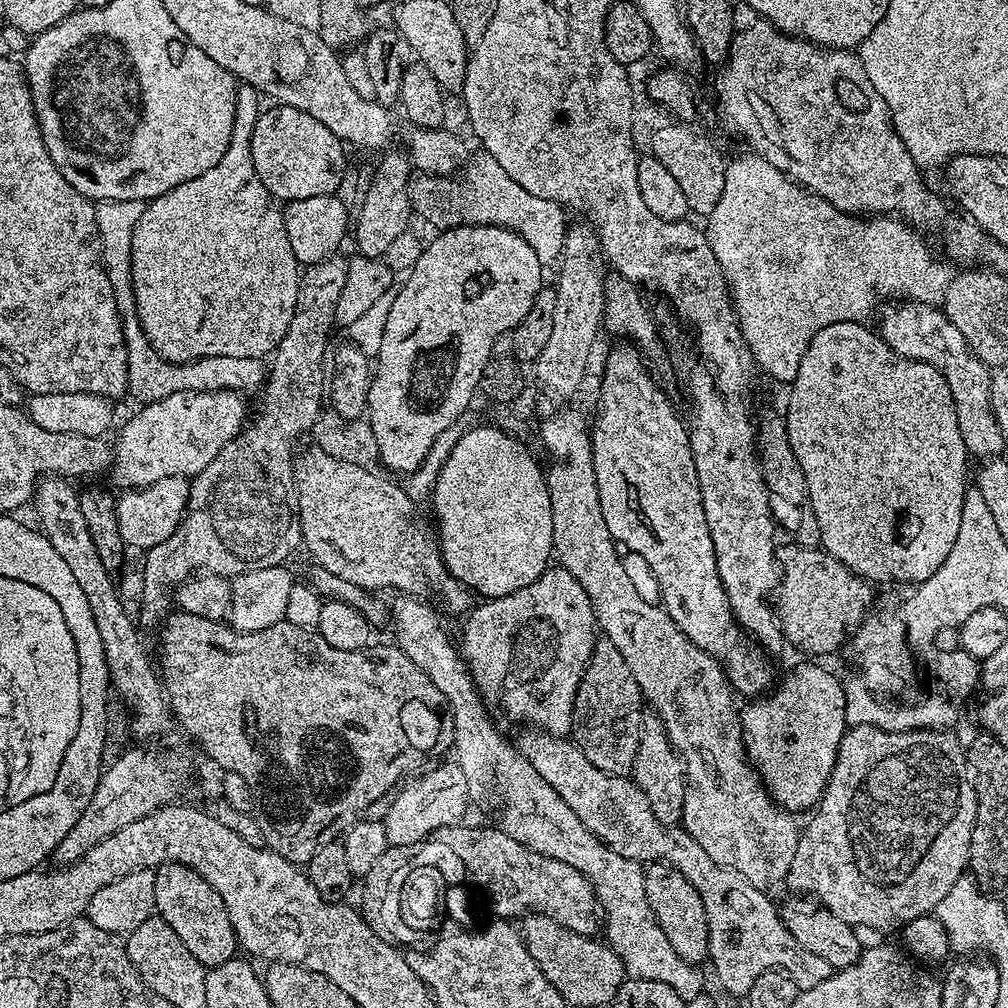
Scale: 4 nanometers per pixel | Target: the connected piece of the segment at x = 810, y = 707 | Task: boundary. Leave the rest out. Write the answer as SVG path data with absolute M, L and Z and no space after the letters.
M804 663L808 664L785 674L784 681L775 685L776 693L774 688L771 694L753 699L740 712L749 761L758 769L773 800L793 814L800 814L803 808L815 809L819 804L846 731L845 685L820 665L823 663Z

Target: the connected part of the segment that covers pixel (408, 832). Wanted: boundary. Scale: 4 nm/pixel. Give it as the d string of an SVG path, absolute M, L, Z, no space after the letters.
M448 762L426 773L421 780L406 784L396 792L394 806L390 806L390 814L382 822L389 845L410 846L419 840L429 839L440 828L450 828L463 821L460 819L468 808L470 793L466 774L462 774L455 762Z

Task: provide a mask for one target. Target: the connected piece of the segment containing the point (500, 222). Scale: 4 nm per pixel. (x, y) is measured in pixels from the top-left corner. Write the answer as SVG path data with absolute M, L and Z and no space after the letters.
M477 151L477 156L467 161L463 165L464 181L461 184L448 184L445 177L435 174L420 174L411 181L410 191L414 201L414 212L417 217L428 220L432 216L432 207L435 206L436 200L440 200L440 204L445 208L444 216L448 222L459 222L460 224L493 224L499 228L509 228L510 231L516 232L530 246L530 250L534 250L534 254L538 254L541 265L555 265L561 259L564 251L564 233L566 231L566 223L564 224L565 209L561 205L550 202L546 198L538 198L538 194L530 194L530 190L522 190L522 186L518 186L518 182L514 182L514 178L510 178L510 174L506 174L506 170L502 170L502 166L489 156L487 152Z

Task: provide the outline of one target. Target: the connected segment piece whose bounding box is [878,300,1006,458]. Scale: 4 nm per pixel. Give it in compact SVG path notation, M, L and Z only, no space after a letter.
M917 300L896 302L893 308L883 309L884 317L880 320L878 331L880 337L894 350L894 354L902 354L902 358L910 358L914 362L926 362L926 366L934 366L942 378L946 378L946 386L950 386L950 398L954 398L956 413L960 419L962 438L966 442L969 453L973 457L996 458L1003 452L1006 437L998 430L998 422L984 420L968 421L968 416L975 412L991 413L990 386L993 369L984 364L974 350L962 338L958 326L946 318L946 314L935 304L919 304Z

